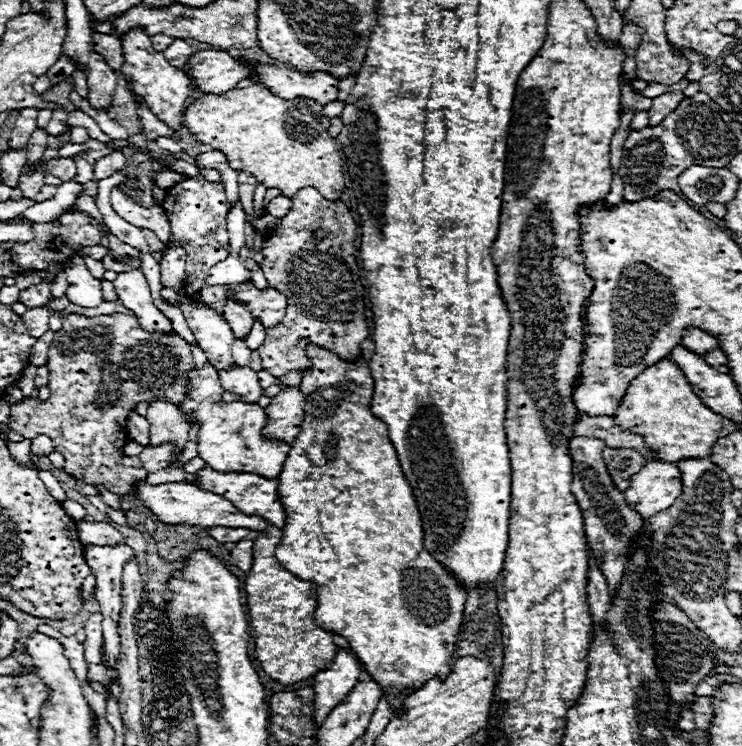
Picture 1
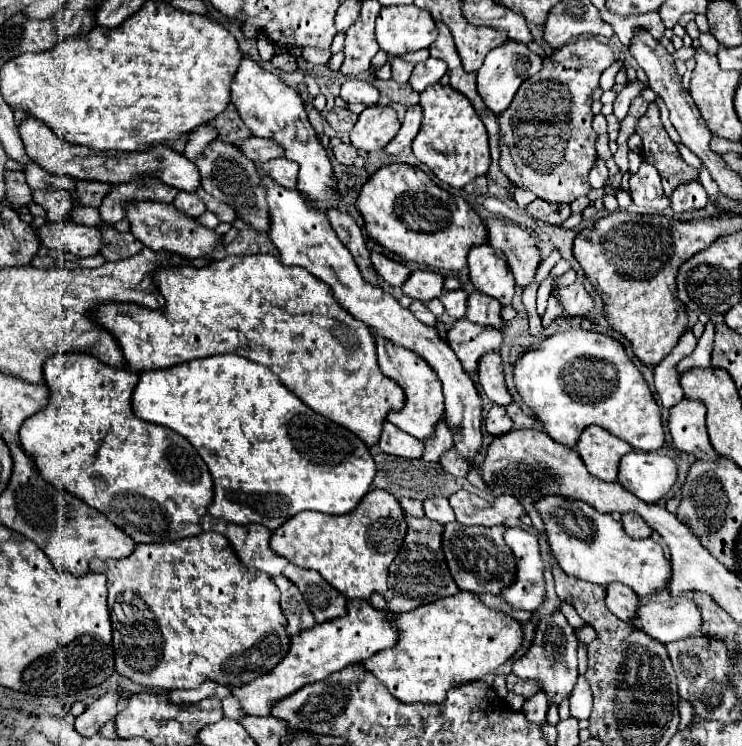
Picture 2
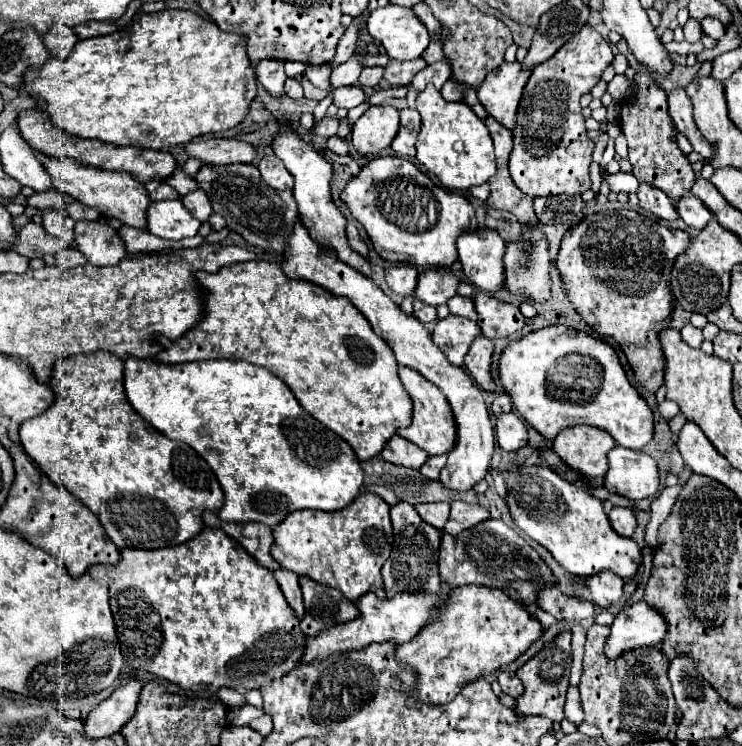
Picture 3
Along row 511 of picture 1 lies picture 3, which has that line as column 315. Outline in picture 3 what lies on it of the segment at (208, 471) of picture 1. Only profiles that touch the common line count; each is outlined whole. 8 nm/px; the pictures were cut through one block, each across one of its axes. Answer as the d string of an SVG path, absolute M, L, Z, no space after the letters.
M300 218L298 224L294 224L294 232L290 234L290 240L286 242L284 260L280 266L290 278L308 280L312 284L330 290L334 296L348 298L366 316L372 330L392 348L400 366L414 368L444 392L456 420L456 444L448 452L448 462L440 472L440 480L446 488L452 490L470 490L476 482L480 482L488 472L488 462L494 452L494 428L482 396L482 388L478 388L472 382L472 378L466 374L464 368L458 368L446 360L444 352L430 340L430 332L426 330L426 326L418 322L414 316L402 312L400 306L394 304L382 292L382 288L378 288L368 276L354 272L348 264L342 264L334 256L334 250L322 248L322 244L318 244L318 240L314 240L306 232Z

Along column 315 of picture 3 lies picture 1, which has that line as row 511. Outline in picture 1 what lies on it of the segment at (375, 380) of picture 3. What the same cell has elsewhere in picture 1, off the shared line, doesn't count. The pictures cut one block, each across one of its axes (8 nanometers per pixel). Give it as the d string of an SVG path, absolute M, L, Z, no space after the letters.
M310 344L304 348L308 354L310 364L302 370L302 382L298 390L306 396L306 416L302 422L302 432L292 440L288 458L284 460L282 472L278 476L280 482L280 502L284 502L284 512L286 512L286 524L284 524L284 538L280 540L276 548L276 558L282 562L282 566L292 572L294 576L302 580L310 580L318 588L318 606L316 606L316 622L318 626L324 626L324 630L332 630L340 636L344 636L352 648L352 652L358 656L358 660L364 664L368 674L374 678L374 682L380 684L382 692L390 694L388 702L392 710L398 710L402 702L420 686L424 686L430 678L440 676L446 678L450 672L450 660L456 650L456 638L462 628L462 614L464 614L464 602L466 602L466 590L446 572L446 568L432 558L430 552L424 550L422 546L422 526L420 526L420 512L416 508L416 500L412 496L412 488L408 486L400 462L396 456L396 450L388 438L388 428L386 424L376 418L370 412L370 400L374 392L374 378L370 374L368 362L358 356L356 362L346 362L332 354L330 350L324 350L316 344Z

